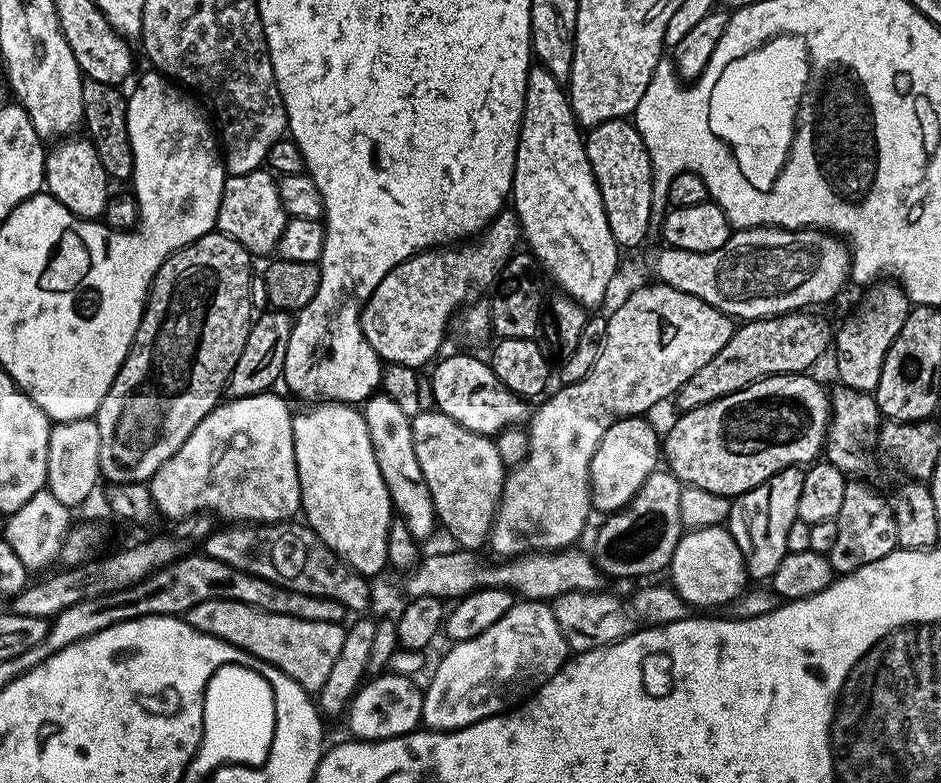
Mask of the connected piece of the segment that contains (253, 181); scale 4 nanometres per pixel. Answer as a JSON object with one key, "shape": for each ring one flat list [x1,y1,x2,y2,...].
{"shape":[[258,167,250,174,225,175,216,228,237,240,253,257,271,257,276,252,278,238,282,238,282,230,289,219,282,206,277,177,271,171]]}

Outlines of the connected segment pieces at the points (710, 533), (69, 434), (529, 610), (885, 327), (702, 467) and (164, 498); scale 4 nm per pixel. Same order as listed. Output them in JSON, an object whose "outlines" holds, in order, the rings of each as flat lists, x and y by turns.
{"outlines":[[[724,526,685,531,672,555,671,572,671,587,693,609,716,608,719,604,731,605,750,584,742,550]],[[95,419,62,420,53,423,50,430,50,450,46,454,46,491,54,494,62,506,76,510,92,496,96,483,101,483,100,455,98,446,102,446]],[[538,600,513,603,509,612,498,622,494,622,490,630,478,634,478,638,453,643,451,647,441,658,428,688,426,684,423,689,422,724,425,729,433,732,453,732,479,720,485,720,488,716,503,713,513,702,523,701,541,684,545,684,570,656,568,643,564,640,551,607]],[[876,282,865,292,868,293,860,309,841,328,835,329,836,376,843,387,875,393,878,378,882,378,882,362,886,362,886,350,890,350,890,342,898,338,898,330,902,330,902,322,906,322,910,301,903,288,895,282]],[[812,374,765,376,706,406,680,412,674,428,663,437,662,456,666,464,668,460,667,467,681,485,702,486,702,490,714,490,714,494,735,498,766,482,783,468,811,465,819,457,816,455,824,452,831,414,829,389,824,389]],[[269,390,262,394,254,394,246,398,225,399,216,405,210,414,206,414,206,418,202,418,202,422,198,422,198,426,190,434,190,438,186,438,186,442,182,442,182,446,167,460,160,469,152,476,150,481,150,491,152,501,156,503,156,511,161,517,169,516,172,522,183,520,184,517,194,514,195,512,206,512,221,516,224,522,279,522,282,520,292,520,293,517,301,511,300,506,300,483,298,482,298,466,294,458,294,430,292,429,293,409,288,409,288,404,280,396,275,396,275,391]]]}

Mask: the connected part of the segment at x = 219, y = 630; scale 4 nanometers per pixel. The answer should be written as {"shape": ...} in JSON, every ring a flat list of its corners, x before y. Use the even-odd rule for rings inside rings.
{"shape":[[210,598,206,602,198,602,198,606,190,606,186,619,194,630,224,640,274,665,298,681,305,690,319,690,323,686,324,679,330,674,330,666,338,662,345,633,340,624,296,620,293,616,267,612,246,602,222,598]]}

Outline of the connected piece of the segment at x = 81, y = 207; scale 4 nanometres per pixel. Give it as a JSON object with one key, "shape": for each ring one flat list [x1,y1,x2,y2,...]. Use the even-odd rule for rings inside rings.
{"shape":[[64,138,51,145,44,158,44,188,47,195,53,196,62,206,66,206,75,216,84,220,103,217,104,207,110,195,110,177,98,162,98,150,94,150,87,138]]}

